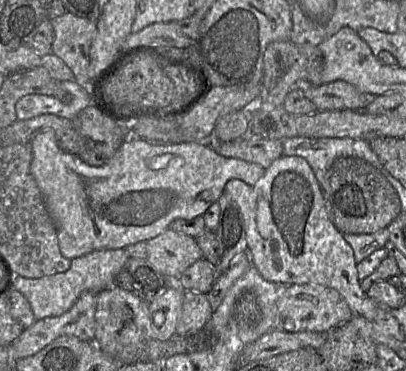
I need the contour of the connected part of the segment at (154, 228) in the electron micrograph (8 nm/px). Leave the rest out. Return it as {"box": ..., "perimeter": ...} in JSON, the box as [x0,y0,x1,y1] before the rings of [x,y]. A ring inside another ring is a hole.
{"box":[30,130,265,260],"perimeter":[[[46,130],[35,135],[30,141],[30,147],[32,150],[31,174],[41,191],[46,209],[56,227],[60,252],[65,258],[70,260],[94,250],[120,249],[139,241],[147,241],[166,231],[176,219],[191,220],[197,216],[203,216],[206,210],[218,201],[229,180],[238,179],[246,184],[254,185],[265,172],[265,169],[258,164],[237,158],[221,156],[207,143],[181,142],[177,144],[152,144],[139,138],[126,139],[117,152],[100,167],[89,166],[79,156],[64,151],[60,147],[53,130]]]}

